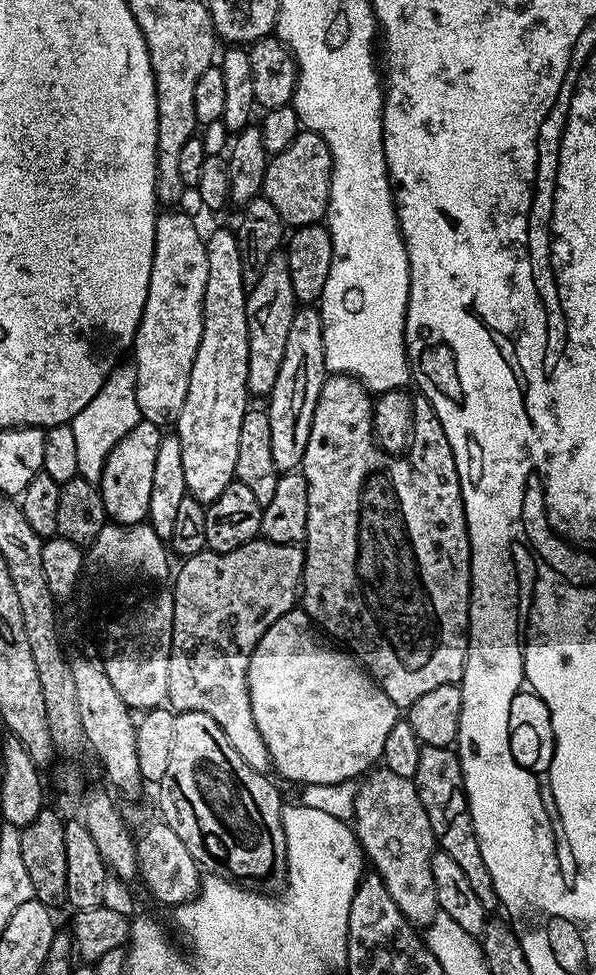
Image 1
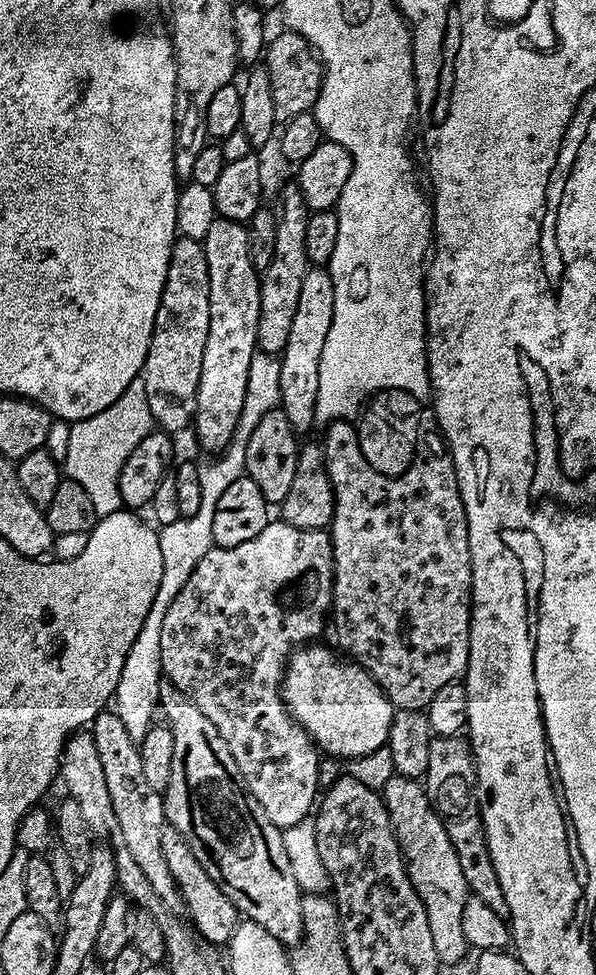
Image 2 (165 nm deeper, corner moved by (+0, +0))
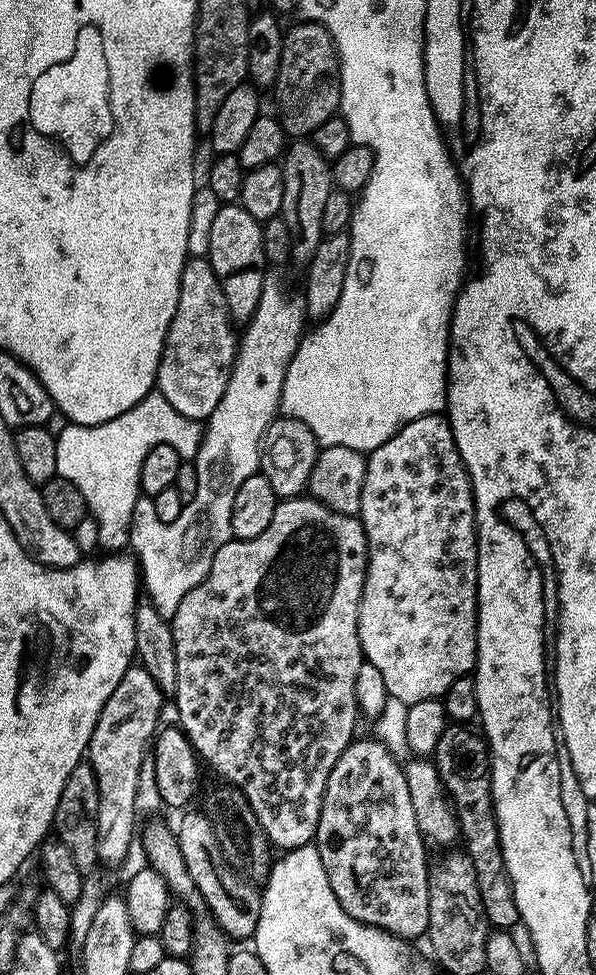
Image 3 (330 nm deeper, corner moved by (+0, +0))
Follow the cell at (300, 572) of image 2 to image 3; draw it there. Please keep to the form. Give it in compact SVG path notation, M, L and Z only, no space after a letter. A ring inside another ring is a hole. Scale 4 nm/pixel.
M307 494L299 496L290 496L281 499L277 503L274 510L274 518L270 518L270 526L266 526L266 530L262 530L262 534L258 534L258 538L250 538L249 540L230 539L228 543L221 546L214 554L213 564L209 568L202 582L198 582L196 586L178 603L178 610L170 620L172 625L172 633L174 634L174 650L178 654L178 682L176 683L176 695L174 703L176 703L176 712L180 715L178 720L179 727L184 729L188 735L188 741L191 742L193 750L196 751L197 757L205 765L208 764L221 776L224 780L232 783L231 787L235 791L240 792L248 799L248 804L254 810L254 814L258 818L258 822L262 826L262 830L268 836L268 843L273 849L287 850L297 848L298 846L306 846L313 843L318 830L318 818L322 814L322 798L326 790L326 782L330 778L330 770L334 770L334 762L338 762L338 758L348 749L349 744L354 739L352 731L356 728L356 716L358 717L358 705L356 703L356 683L358 682L358 670L365 664L364 651L358 642L358 610L362 602L362 586L366 578L366 570L368 569L368 543L366 542L366 534L364 528L360 525L359 519L355 516L347 516L346 514L338 514L329 508L327 504L321 500L314 500Z

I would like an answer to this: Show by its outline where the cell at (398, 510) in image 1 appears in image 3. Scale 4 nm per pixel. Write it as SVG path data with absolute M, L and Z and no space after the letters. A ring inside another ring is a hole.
M443 415L423 416L417 420L411 420L408 424L403 424L396 433L392 435L388 441L382 446L378 446L374 451L367 453L368 465L366 466L366 478L362 482L362 506L360 507L359 521L364 528L366 534L366 542L368 543L368 569L366 570L366 578L362 586L362 602L358 610L358 642L364 651L364 659L370 666L375 666L382 673L382 682L386 682L386 690L389 696L398 698L405 704L413 704L414 702L426 702L427 700L438 700L443 698L446 690L450 690L450 686L454 682L458 682L458 678L469 675L476 667L476 503L472 497L472 479L468 477L466 466L462 462L462 458L458 454L458 446L452 437L452 427L448 425L447 419Z

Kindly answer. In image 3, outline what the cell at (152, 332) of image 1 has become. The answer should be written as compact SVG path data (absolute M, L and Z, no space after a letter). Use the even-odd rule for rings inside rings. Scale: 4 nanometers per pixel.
M189 258L184 264L180 279L178 310L174 310L174 318L164 339L164 349L156 371L156 388L164 395L166 402L178 410L178 414L186 414L186 418L191 420L207 421L208 416L214 414L214 406L222 402L222 394L226 394L226 382L230 382L237 343L238 332L232 315L228 313L226 298L222 294L222 286L214 274L212 263L206 258Z

